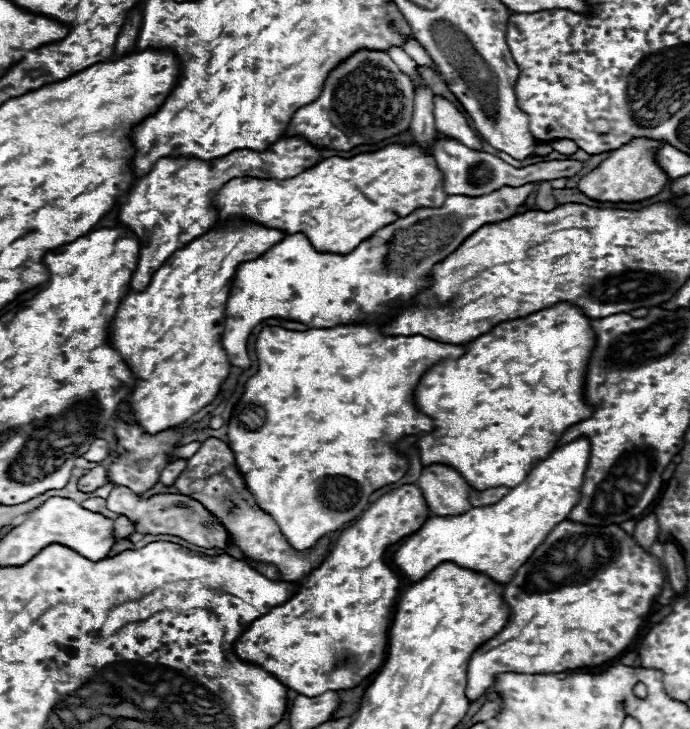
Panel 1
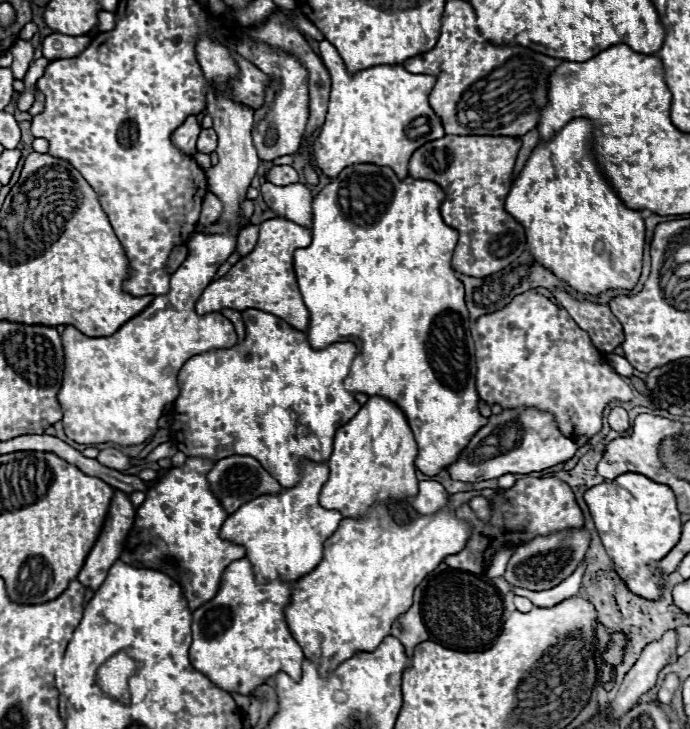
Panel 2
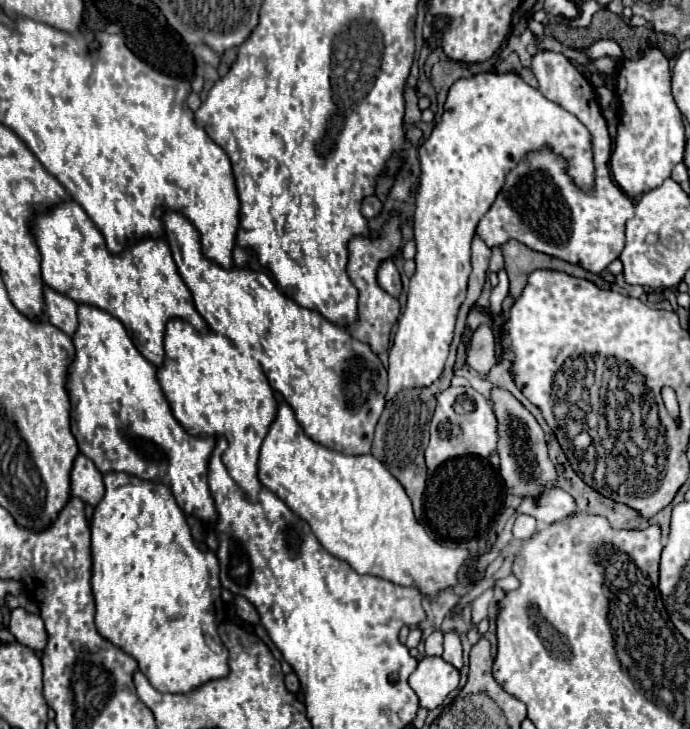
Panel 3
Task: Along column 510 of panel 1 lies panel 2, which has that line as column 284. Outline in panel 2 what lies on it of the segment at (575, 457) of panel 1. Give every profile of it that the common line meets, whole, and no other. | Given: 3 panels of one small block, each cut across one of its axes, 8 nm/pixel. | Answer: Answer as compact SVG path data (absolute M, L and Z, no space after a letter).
M302 460L300 470L302 478L296 486L246 502L230 514L220 528L220 536L224 540L246 548L246 558L252 562L258 582L274 580L278 576L282 580L296 580L312 572L324 556L324 542L336 532L344 518L340 512L326 510L318 502L318 494L328 480L328 464Z

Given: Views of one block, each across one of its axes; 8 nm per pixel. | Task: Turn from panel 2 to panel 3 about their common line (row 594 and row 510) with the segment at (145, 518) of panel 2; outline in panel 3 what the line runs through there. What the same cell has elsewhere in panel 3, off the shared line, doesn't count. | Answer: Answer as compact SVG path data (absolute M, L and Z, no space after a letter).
M78 304L78 328L72 340L76 356L66 372L66 390L72 402L72 434L80 446L80 452L88 456L102 474L114 470L166 484L186 514L212 524L216 520L216 508L208 490L206 470L208 458L214 450L214 438L188 434L188 430L174 418L156 380L156 366L138 352L118 318L96 306Z

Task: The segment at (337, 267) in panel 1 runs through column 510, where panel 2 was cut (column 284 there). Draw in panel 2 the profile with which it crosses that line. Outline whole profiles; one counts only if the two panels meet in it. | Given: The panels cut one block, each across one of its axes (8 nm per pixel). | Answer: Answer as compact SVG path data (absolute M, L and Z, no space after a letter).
M269 181L260 186L264 202L282 218L306 228L312 226L312 194L306 184L276 186Z

